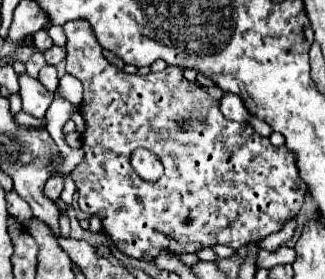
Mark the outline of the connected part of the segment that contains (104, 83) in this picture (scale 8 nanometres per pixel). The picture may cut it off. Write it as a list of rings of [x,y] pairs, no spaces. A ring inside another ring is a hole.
[[[87,20],[67,22],[63,30],[67,36],[65,70],[83,84],[79,112],[85,120],[85,130],[81,134],[85,158],[71,178],[79,192],[81,212],[101,218],[103,232],[113,240],[119,252],[153,262],[161,252],[173,256],[195,254],[217,244],[237,250],[247,242],[259,242],[279,232],[285,222],[297,216],[307,188],[299,178],[299,168],[289,148],[275,148],[269,138],[259,136],[249,122],[227,120],[219,110],[219,100],[211,98],[197,82],[185,80],[181,68],[167,66],[163,72],[149,72],[147,76],[125,74],[103,58],[101,46]],[[137,148],[155,150],[155,156],[165,168],[159,180],[147,182],[133,172],[129,160]]]

